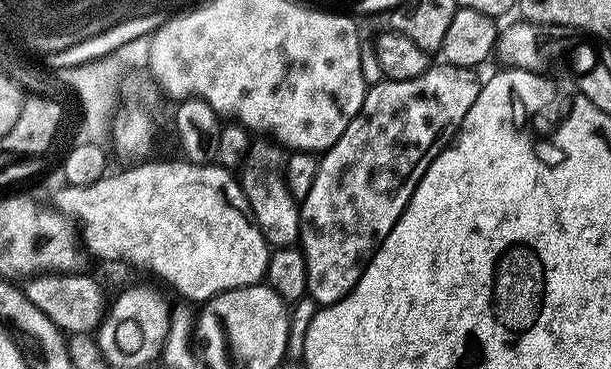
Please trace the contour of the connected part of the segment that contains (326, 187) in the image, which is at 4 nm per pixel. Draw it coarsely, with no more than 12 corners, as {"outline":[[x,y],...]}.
{"outline":[[482,82],[368,86],[299,205],[307,293],[356,287]]}

